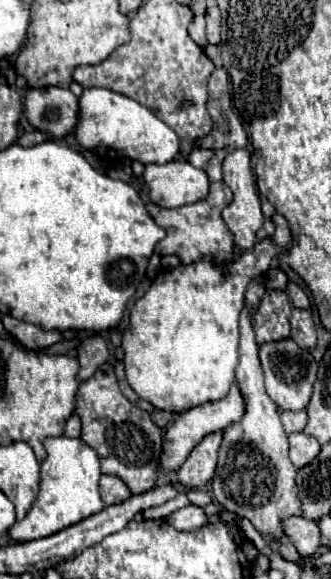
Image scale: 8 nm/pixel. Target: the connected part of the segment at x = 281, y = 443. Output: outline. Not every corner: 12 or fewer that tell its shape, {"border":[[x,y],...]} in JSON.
{"border":[[247,304],[237,386],[213,496],[299,560],[279,522],[301,516],[277,404],[267,396]]}

